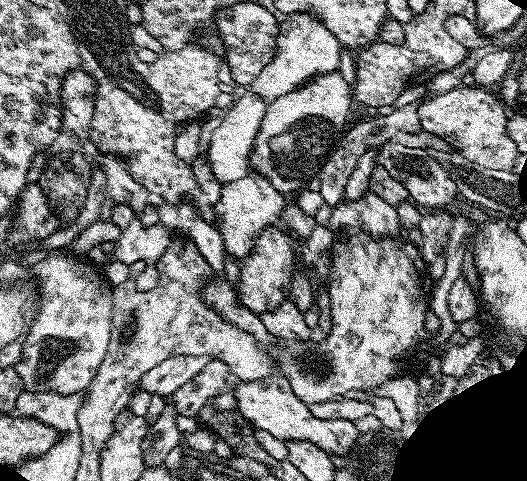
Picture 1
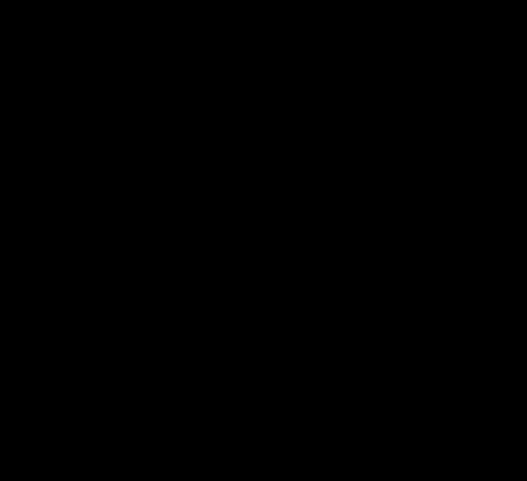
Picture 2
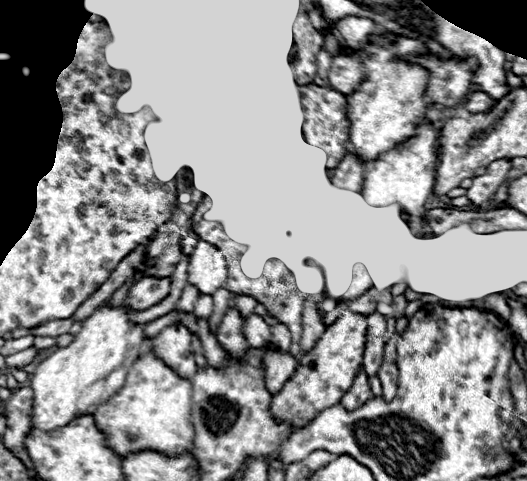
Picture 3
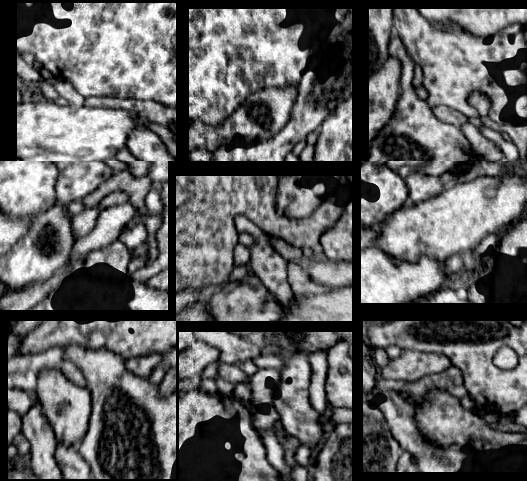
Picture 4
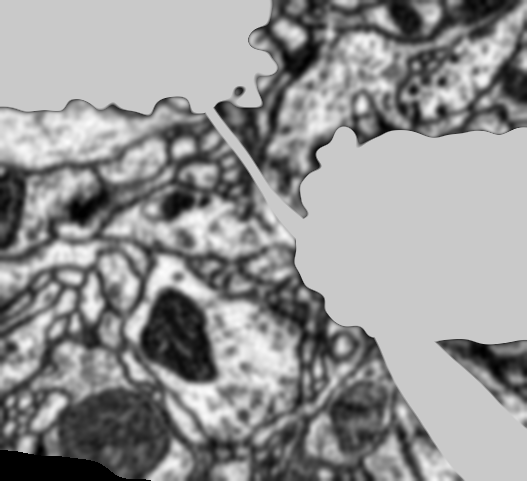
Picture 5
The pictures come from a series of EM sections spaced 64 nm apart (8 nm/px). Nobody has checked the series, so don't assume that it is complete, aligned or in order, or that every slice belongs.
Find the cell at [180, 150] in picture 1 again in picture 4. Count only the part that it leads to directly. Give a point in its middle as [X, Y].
[241, 255]

